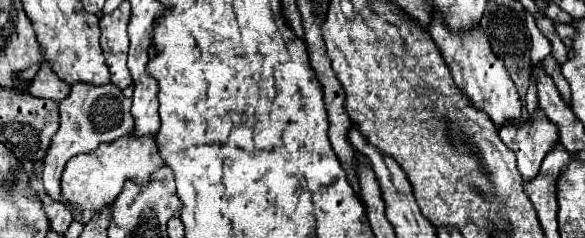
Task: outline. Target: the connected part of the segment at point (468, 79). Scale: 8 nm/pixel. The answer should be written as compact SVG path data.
M439 19L431 21L427 29L435 39L439 51L443 51L443 59L451 69L455 85L465 93L473 107L485 111L497 127L503 127L505 123L517 121L521 117L523 105L517 95L515 83L511 81L503 61L493 55L491 45L481 29L475 31L475 35L451 35L451 31L443 31L443 23L439 23Z

